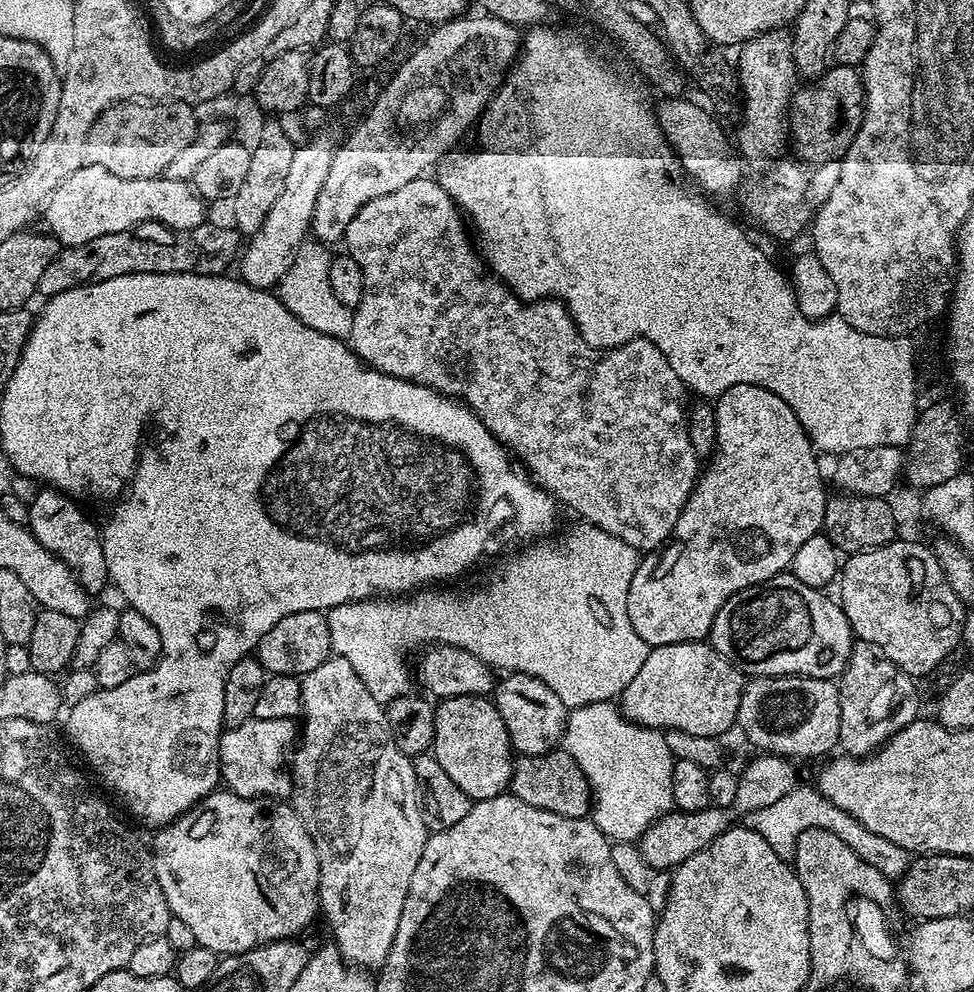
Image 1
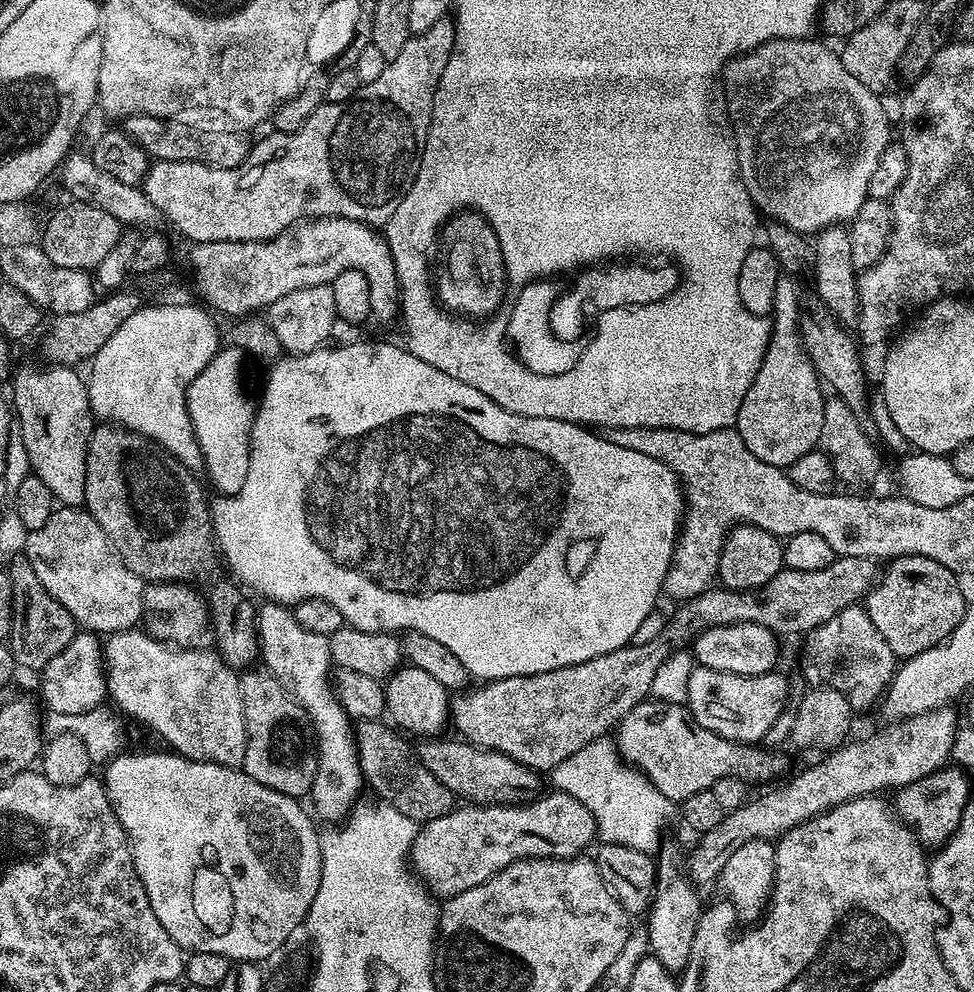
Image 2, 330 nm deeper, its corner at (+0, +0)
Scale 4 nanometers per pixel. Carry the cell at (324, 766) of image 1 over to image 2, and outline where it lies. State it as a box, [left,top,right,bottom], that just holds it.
[256,602,366,822]

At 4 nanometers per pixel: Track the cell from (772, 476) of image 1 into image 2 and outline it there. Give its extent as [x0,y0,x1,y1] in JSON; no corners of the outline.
[736,274,826,469]

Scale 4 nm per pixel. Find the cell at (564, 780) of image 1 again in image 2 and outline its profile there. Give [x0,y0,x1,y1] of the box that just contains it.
[415,738,541,805]

